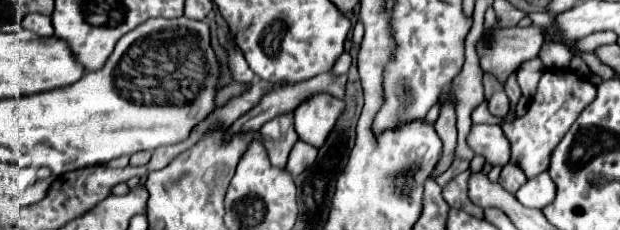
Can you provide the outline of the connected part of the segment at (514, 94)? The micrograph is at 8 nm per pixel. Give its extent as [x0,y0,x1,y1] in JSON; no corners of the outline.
[504,72,522,122]

